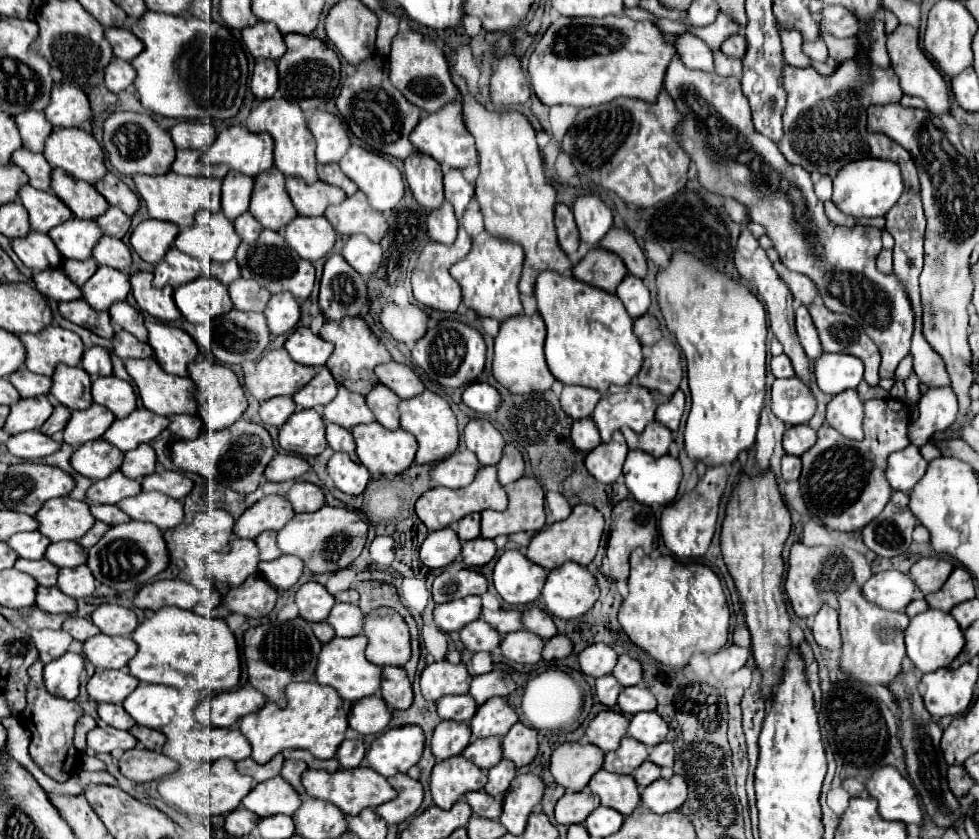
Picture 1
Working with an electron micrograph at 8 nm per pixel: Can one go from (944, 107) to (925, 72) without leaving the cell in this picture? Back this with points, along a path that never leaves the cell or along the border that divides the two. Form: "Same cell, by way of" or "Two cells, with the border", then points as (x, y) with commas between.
Same cell, by way of (933, 88)

